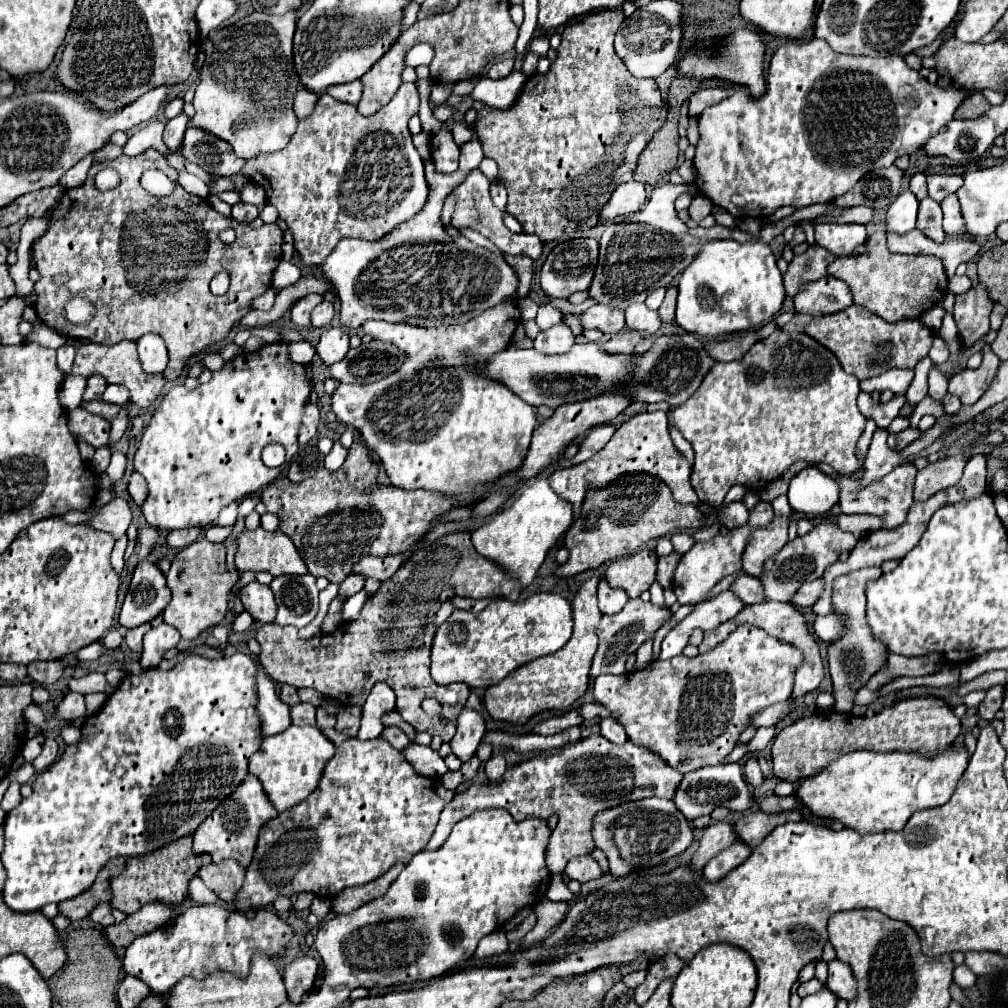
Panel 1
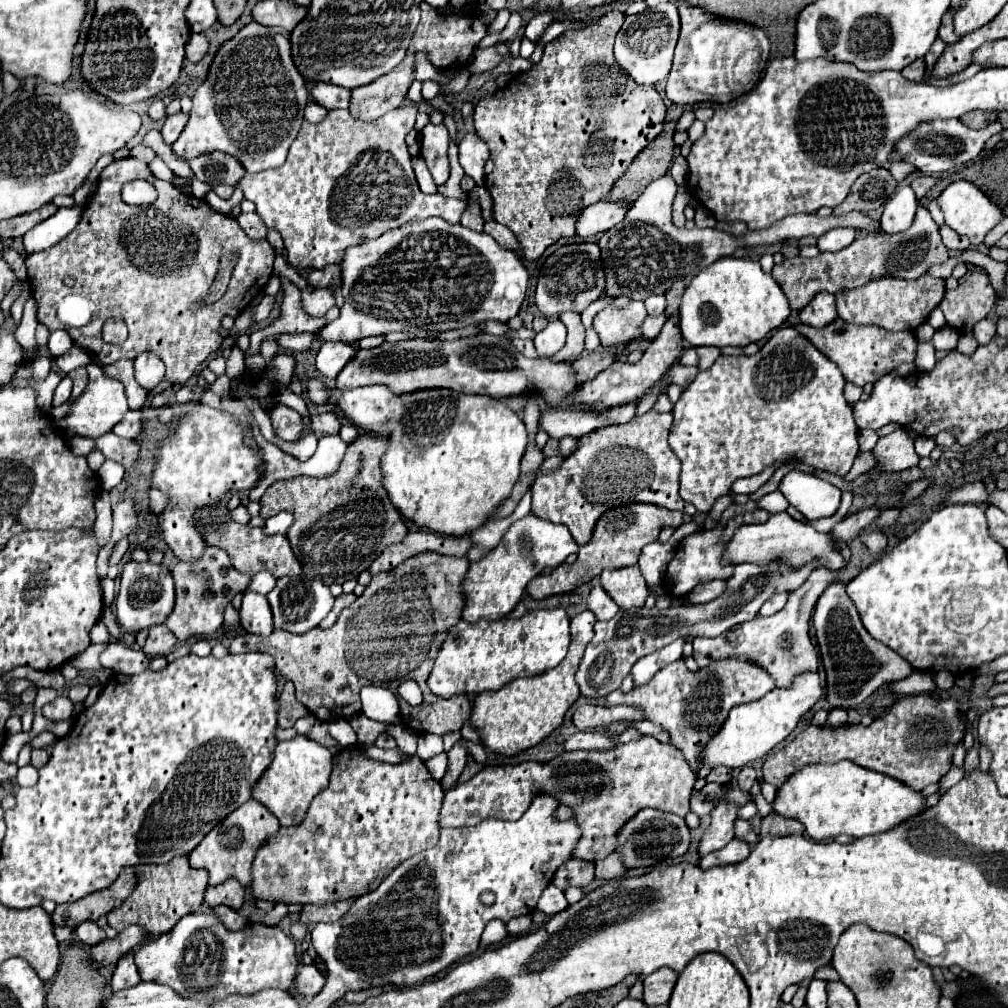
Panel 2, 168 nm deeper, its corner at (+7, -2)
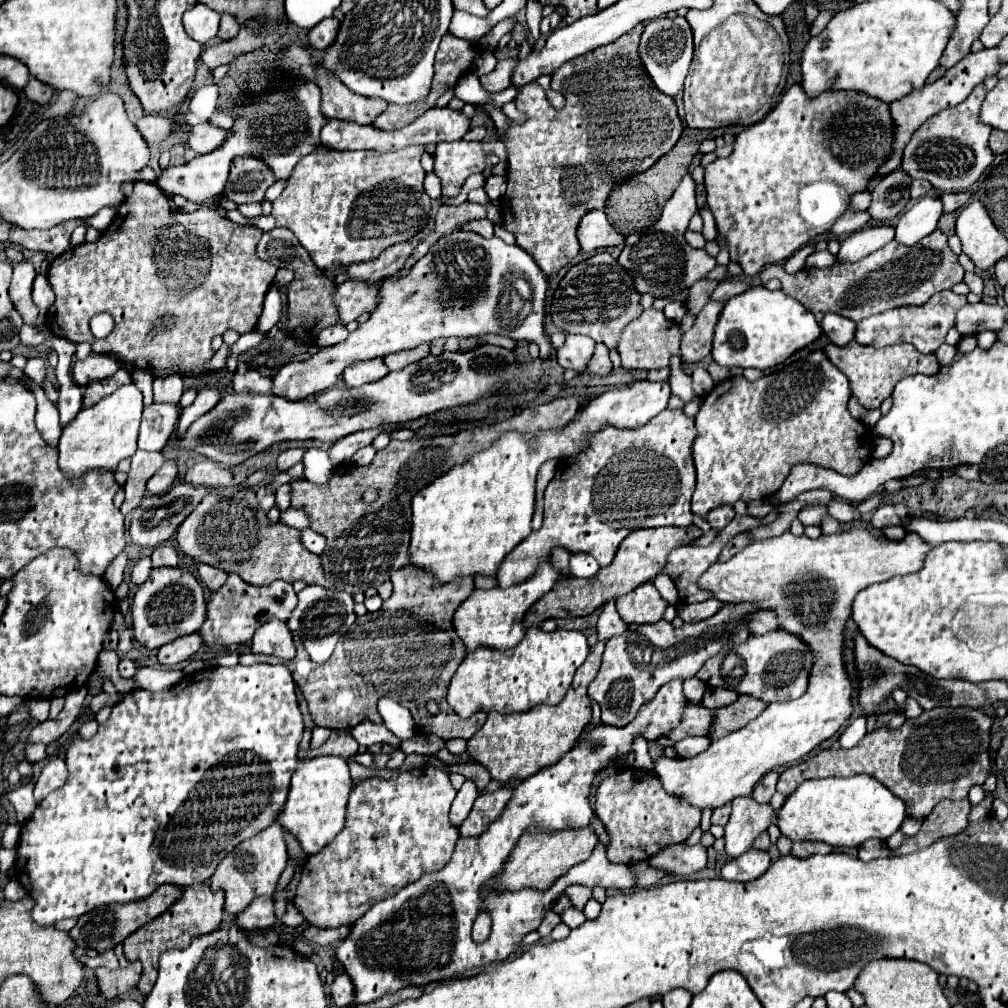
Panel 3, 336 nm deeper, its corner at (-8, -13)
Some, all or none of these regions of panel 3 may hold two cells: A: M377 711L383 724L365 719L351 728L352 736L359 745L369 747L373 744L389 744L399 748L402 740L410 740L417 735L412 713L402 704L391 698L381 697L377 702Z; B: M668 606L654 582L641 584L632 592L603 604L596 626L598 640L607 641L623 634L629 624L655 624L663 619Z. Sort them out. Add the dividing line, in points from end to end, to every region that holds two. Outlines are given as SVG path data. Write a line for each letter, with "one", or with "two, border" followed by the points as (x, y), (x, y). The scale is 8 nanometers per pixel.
A: two, border (382, 725), (392, 733), (401, 740)
B: two, border (614, 600), (619, 615), (627, 624)

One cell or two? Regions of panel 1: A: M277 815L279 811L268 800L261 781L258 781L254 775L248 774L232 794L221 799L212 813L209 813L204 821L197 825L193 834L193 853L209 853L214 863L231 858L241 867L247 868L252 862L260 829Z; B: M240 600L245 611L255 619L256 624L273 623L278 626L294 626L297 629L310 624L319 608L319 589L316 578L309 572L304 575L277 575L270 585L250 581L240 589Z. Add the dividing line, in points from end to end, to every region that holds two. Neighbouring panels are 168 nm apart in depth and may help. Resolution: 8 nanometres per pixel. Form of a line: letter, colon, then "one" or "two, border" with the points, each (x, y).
A: one
B: two, border (270, 585), (276, 606), (273, 622)

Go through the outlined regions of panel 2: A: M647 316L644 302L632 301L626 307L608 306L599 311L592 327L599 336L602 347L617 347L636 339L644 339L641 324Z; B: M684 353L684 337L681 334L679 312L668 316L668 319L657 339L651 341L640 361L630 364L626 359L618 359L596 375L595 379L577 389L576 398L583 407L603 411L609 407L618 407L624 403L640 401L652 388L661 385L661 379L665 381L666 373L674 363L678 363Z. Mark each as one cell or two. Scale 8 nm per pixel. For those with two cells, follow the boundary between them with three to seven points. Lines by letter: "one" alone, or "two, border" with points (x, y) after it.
A: one
B: one

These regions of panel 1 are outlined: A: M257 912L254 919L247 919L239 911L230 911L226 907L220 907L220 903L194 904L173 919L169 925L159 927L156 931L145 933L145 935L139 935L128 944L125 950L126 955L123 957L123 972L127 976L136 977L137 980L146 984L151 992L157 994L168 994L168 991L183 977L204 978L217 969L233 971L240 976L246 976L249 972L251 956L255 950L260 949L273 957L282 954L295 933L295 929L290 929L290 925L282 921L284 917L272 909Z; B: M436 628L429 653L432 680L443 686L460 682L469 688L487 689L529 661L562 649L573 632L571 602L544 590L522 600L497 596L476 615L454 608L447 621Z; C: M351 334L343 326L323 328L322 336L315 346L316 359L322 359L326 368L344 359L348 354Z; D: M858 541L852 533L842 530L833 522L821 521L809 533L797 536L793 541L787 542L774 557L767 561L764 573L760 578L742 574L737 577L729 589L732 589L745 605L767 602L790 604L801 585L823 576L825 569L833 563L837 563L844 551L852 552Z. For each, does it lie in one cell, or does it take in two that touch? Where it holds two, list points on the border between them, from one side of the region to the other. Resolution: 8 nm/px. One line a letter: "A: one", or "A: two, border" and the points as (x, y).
A: one
B: one
C: one
D: two, border (758, 578), (763, 585), (764, 596), (769, 601)

